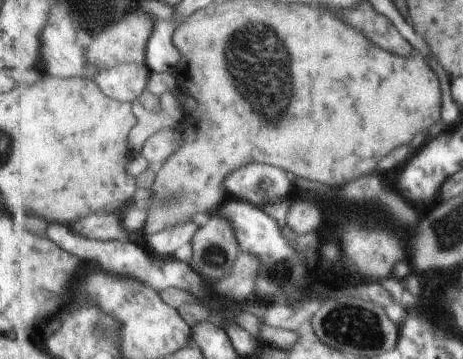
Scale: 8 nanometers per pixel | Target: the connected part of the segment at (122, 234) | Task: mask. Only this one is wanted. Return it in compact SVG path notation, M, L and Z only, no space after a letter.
M108 213L104 217L92 215L92 217L84 217L84 221L76 221L76 225L72 225L76 233L90 237L90 239L110 239L110 241L128 241L130 233L122 227L122 219L118 213Z

